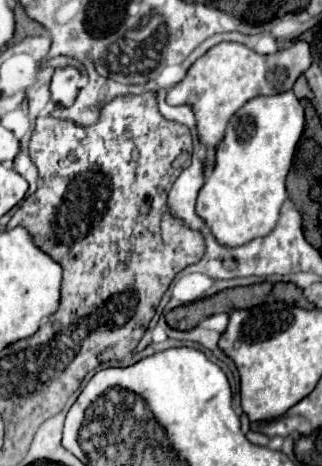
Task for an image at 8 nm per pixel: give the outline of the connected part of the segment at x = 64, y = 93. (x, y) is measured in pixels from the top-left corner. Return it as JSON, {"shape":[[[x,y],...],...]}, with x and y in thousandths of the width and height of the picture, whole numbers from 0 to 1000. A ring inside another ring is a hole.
{"shape":[[[177,146],[152,185],[158,215],[189,232],[214,232],[245,197],[245,167],[252,159],[233,146]]]}

